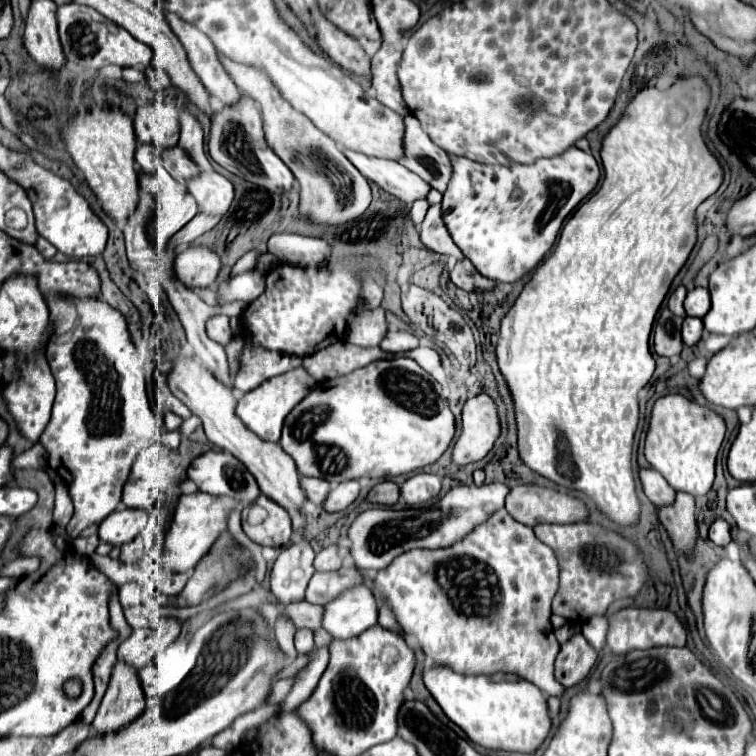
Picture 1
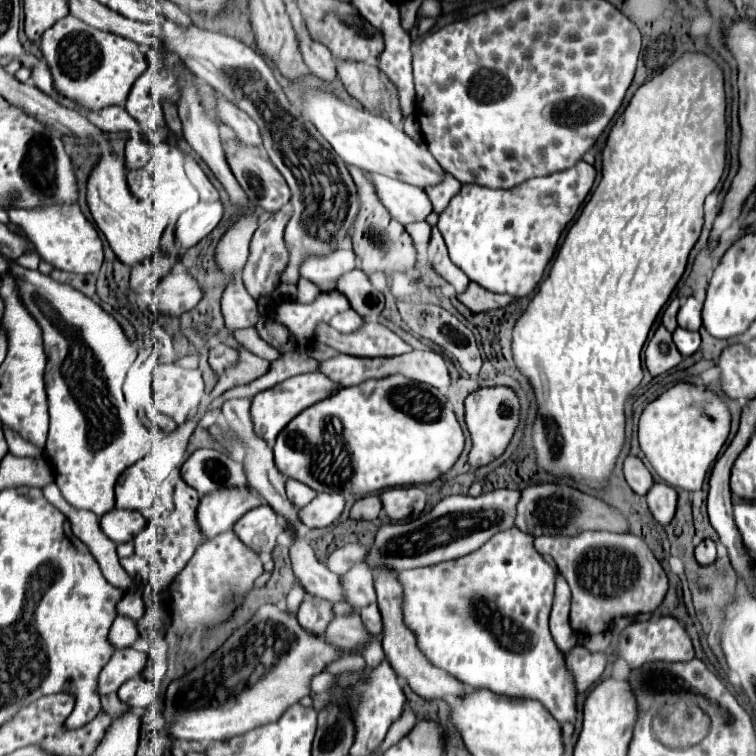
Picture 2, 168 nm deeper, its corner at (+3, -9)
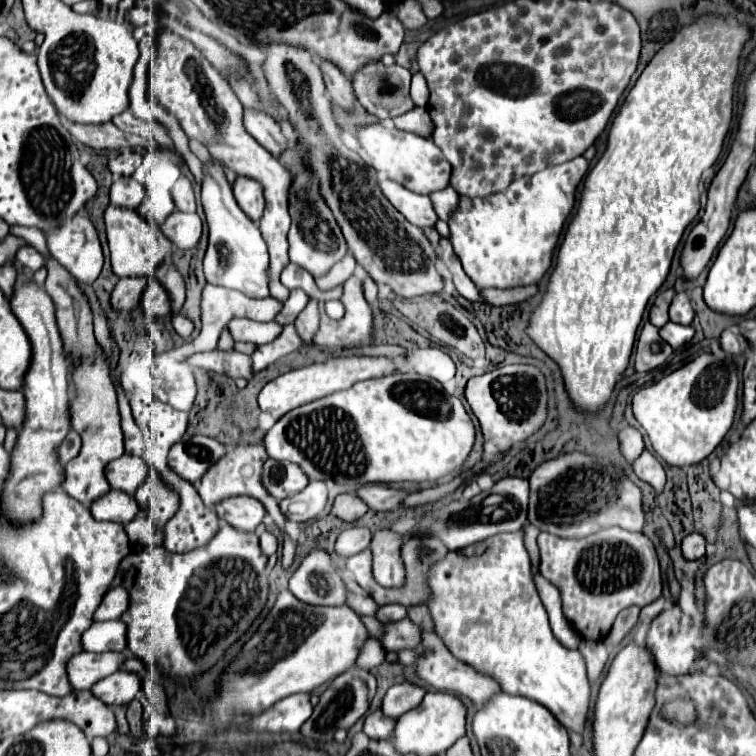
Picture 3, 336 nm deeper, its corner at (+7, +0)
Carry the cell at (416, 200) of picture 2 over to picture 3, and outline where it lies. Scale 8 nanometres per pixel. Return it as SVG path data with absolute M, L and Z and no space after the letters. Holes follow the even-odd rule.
M390 179L380 181L380 189L386 195L386 199L416 227L434 227L436 225L436 211L432 207L430 197L416 195L402 187L400 183L394 183Z

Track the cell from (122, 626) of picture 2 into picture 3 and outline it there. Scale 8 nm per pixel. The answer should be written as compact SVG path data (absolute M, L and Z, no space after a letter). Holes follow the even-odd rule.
M102 621L92 623L88 631L80 637L82 649L92 653L106 653L114 651L120 653L126 649L126 625L122 621Z

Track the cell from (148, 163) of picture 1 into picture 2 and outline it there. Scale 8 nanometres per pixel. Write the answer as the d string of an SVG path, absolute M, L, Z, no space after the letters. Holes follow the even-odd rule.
M142 168L140 170L128 170L126 180L128 180L128 186L132 188L132 194L138 200L148 198L152 188L154 188L154 178L146 170L142 170Z

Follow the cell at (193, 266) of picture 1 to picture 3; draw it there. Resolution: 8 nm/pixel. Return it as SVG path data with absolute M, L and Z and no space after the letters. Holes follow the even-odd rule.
M148 281L146 289L142 293L140 305L142 305L144 313L150 317L162 317L162 315L170 313L170 297L158 281Z

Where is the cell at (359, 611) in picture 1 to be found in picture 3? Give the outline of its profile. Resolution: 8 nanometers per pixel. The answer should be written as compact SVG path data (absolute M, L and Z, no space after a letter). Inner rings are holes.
M382 605L378 609L378 621L382 623L394 623L394 621L400 621L408 615L408 609L404 605Z

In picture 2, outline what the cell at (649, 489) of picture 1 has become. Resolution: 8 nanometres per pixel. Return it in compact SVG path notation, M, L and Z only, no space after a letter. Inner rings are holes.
M628 456L624 460L624 476L626 476L628 486L640 496L646 496L648 490L652 488L652 484L654 484L648 468L642 464L640 458L634 458L634 456Z

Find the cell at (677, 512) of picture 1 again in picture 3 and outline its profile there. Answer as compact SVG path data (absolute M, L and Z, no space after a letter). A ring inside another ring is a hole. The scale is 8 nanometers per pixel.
M644 449L642 455L636 459L636 463L632 463L632 465L634 465L634 471L640 479L650 483L656 489L656 493L662 493L664 483L666 483L666 475L664 475L660 461L648 449Z

